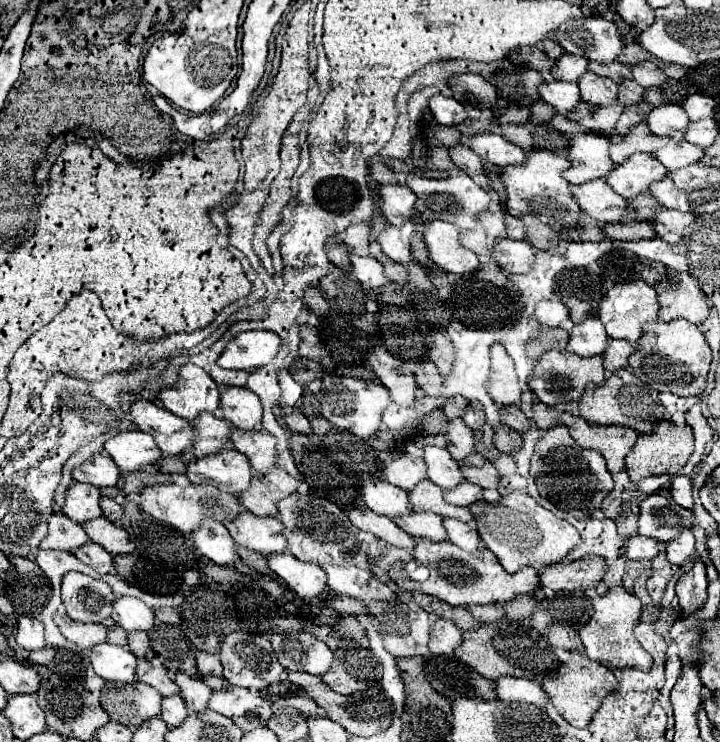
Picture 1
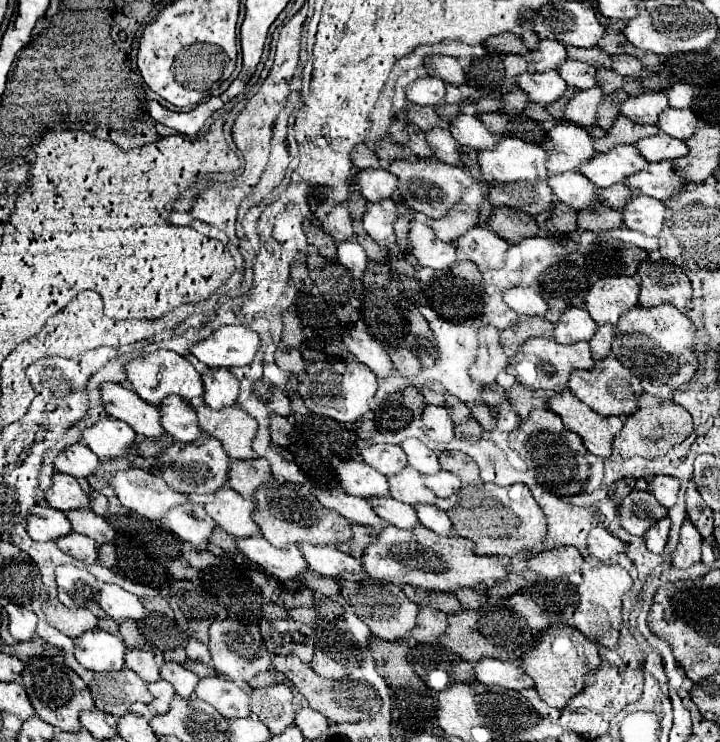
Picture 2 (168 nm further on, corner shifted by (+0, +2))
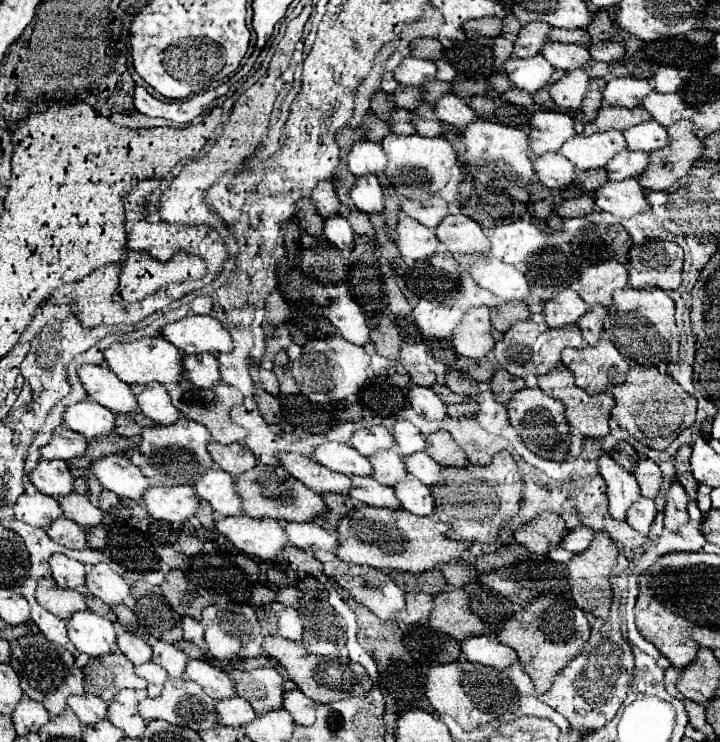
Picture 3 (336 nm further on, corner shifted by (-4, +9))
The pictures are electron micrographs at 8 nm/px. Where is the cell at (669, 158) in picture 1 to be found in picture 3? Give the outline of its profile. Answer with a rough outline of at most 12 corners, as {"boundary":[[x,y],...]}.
{"boundary":[[656,120],[622,132],[630,150],[666,146],[666,128]]}

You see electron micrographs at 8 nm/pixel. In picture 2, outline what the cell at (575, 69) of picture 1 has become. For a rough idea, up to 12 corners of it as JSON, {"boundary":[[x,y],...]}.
{"boundary":[[542,39],[532,51],[532,69],[544,73],[568,59],[566,47]]}

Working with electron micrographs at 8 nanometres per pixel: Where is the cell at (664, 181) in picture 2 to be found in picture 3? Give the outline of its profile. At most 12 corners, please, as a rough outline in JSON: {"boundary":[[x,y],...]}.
{"boundary":[[622,150],[604,166],[610,180],[636,178],[646,152]]}

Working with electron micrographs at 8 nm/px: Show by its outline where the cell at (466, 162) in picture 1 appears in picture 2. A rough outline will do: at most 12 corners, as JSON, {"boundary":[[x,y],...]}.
{"boundary":[[448,129],[426,133],[438,161],[462,165],[460,145]]}

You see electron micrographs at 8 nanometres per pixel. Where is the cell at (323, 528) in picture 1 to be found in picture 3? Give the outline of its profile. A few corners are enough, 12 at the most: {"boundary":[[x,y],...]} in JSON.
{"boundary":[[282,466],[234,478],[244,514],[312,522],[322,498]]}

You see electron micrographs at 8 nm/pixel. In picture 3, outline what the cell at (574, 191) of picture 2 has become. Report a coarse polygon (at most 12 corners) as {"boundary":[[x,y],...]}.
{"boundary":[[558,152],[532,156],[548,188],[574,182],[574,164]]}

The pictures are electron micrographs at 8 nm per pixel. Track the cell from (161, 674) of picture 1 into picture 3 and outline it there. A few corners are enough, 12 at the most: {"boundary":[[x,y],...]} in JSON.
{"boundary":[[130,632],[116,636],[118,650],[134,664],[150,660],[150,646]]}

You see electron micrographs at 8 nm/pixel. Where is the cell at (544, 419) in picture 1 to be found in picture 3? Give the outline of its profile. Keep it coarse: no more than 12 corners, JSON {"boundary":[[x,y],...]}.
{"boundary":[[496,370],[490,388],[494,400],[506,404],[524,382]]}

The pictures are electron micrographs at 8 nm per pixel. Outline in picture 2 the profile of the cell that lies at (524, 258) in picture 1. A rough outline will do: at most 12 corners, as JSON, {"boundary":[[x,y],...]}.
{"boundary":[[490,227],[456,239],[462,259],[480,271],[502,267],[510,243]]}

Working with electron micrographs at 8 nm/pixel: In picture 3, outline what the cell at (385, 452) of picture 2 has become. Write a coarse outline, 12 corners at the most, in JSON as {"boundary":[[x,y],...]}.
{"boundary":[[384,426],[356,430],[350,446],[370,456],[390,450],[394,438]]}

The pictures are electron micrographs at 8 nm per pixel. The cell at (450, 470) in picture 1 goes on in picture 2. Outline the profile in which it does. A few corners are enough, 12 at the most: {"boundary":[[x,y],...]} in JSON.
{"boundary":[[406,439],[402,449],[408,465],[424,475],[442,467],[438,453],[418,439]]}

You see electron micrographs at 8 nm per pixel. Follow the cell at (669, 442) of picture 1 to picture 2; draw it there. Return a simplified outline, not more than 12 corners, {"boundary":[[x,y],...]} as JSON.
{"boundary":[[644,393],[614,447],[654,459],[692,433],[674,401]]}

